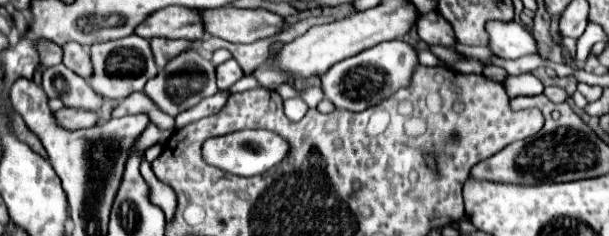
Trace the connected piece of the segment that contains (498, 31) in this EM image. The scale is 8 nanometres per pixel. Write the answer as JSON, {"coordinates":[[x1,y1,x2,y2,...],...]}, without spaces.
{"coordinates":[[490,21,486,25,490,33,490,49,502,59,520,59,524,55,540,55,538,43,522,23]]}

